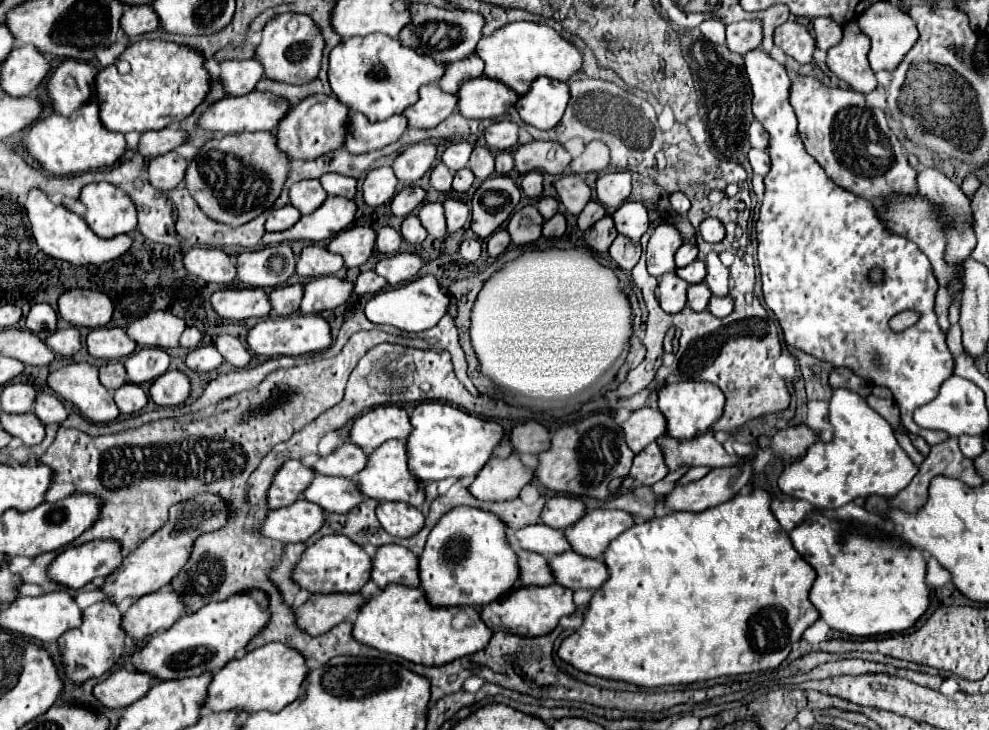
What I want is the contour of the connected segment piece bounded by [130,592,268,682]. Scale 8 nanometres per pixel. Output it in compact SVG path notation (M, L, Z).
M240 592L224 602L212 602L194 614L182 616L172 628L158 632L146 646L130 656L130 668L150 674L154 680L180 680L216 672L242 650L268 620L268 604L262 592Z

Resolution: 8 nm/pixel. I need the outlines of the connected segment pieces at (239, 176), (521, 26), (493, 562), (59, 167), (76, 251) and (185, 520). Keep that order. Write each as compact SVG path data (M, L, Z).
M252 132L208 140L190 162L184 180L190 196L210 220L236 228L272 208L282 192L288 168L290 160L276 152L272 132Z
M512 22L504 28L498 28L490 36L482 36L476 46L476 54L484 62L486 78L502 82L504 86L512 88L520 96L528 92L532 80L536 80L538 76L548 76L560 82L568 82L570 76L580 72L580 64L582 64L582 56L578 48L566 42L550 26L534 24L534 22Z
M454 508L428 536L424 552L418 556L418 576L424 596L432 606L482 606L488 602L476 600L498 600L508 594L516 584L516 554L508 548L504 524L478 508Z
M86 102L68 118L50 114L48 118L32 124L28 134L22 138L22 148L42 166L42 170L54 176L72 176L112 166L124 154L126 140L124 134L108 132L106 128L102 128L96 102Z
M32 190L28 194L26 210L28 210L30 224L32 224L32 234L40 246L40 250L50 258L58 258L58 260L70 262L74 266L104 264L104 262L116 260L116 258L128 254L134 244L132 236L118 236L116 240L104 240L104 238L96 236L80 216L76 216L74 212L70 212L64 206L52 204L48 200L48 196L40 190Z
M200 494L192 500L186 500L184 504L172 506L170 520L164 524L164 528L152 534L150 538L146 538L134 552L130 552L122 560L120 568L104 580L100 590L106 594L106 600L112 604L120 604L126 596L140 598L144 594L164 588L172 580L172 576L180 572L180 566L184 566L184 560L188 560L192 540L196 540L196 536L200 534L222 528L226 524L226 518L228 518L226 502L222 502L222 498L214 494Z

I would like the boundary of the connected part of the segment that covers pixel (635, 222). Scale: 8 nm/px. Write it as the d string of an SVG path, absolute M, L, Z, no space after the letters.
M624 202L614 214L616 230L630 240L640 240L640 236L648 230L648 214L640 202Z

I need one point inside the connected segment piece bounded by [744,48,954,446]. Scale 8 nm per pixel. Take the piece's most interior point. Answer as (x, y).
(817, 244)

